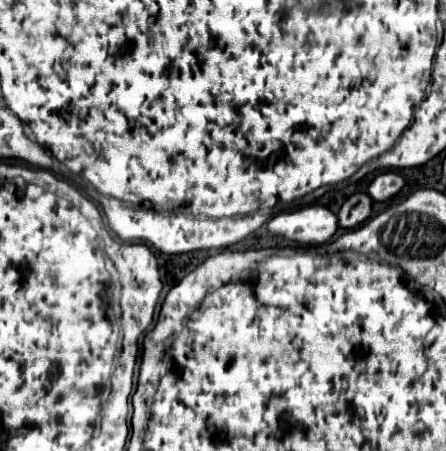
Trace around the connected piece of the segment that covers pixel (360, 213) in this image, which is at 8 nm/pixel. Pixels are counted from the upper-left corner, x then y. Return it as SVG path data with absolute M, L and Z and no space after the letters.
M353 193L339 209L339 227L353 229L371 217L371 197L367 193Z

